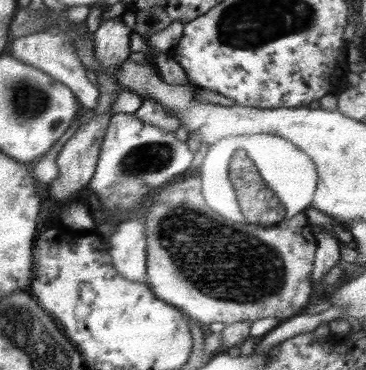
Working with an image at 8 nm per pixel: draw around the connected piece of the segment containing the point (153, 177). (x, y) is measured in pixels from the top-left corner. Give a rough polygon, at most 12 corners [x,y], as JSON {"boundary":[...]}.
{"boundary":[[116,113],[88,188],[139,212],[194,154],[176,132]]}

